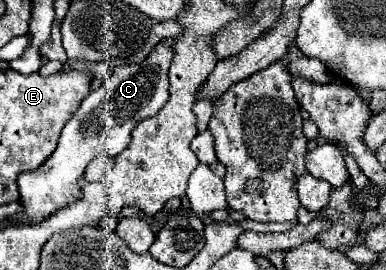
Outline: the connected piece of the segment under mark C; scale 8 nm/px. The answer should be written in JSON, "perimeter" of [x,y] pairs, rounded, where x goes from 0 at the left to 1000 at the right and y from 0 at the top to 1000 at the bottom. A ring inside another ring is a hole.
{"perimeter":[[[415,156],[368,237],[342,237],[332,252],[295,252],[295,274],[254,326],[238,333],[207,385],[202,415],[161,474],[150,548],[135,578],[83,637],[57,637],[47,652],[52,748],[62,756],[62,800],[41,807],[52,822],[109,822],[145,778],[176,763],[207,733],[202,667],[212,659],[228,600],[254,570],[306,578],[332,548],[342,519],[342,481],[352,459],[383,430],[399,430],[435,378],[435,252],[446,237],[446,178]]]}

